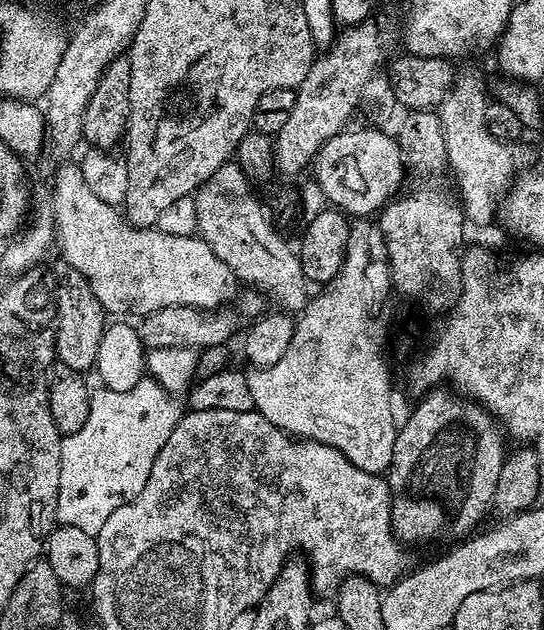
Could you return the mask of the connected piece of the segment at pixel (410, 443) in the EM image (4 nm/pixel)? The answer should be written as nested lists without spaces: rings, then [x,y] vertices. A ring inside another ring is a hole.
[[[434,388],[428,393],[424,395],[425,398],[422,400],[421,403],[418,404],[417,407],[414,408],[413,411],[409,414],[409,419],[406,422],[402,421],[400,423],[399,429],[397,431],[397,435],[395,436],[395,448],[393,449],[393,459],[391,460],[391,464],[389,465],[387,471],[387,481],[389,483],[389,493],[393,495],[393,507],[391,508],[391,524],[393,525],[393,534],[396,536],[398,543],[406,544],[405,542],[449,542],[445,544],[453,544],[456,543],[458,540],[464,540],[470,535],[474,533],[478,529],[476,527],[480,524],[481,521],[485,518],[485,513],[490,513],[491,507],[493,505],[493,497],[495,496],[495,484],[499,484],[499,472],[503,468],[503,464],[505,463],[507,457],[507,449],[505,450],[505,442],[507,443],[506,435],[503,433],[498,421],[496,418],[493,417],[489,411],[485,410],[478,404],[478,402],[473,401],[471,398],[464,397],[452,389],[449,388]]]

